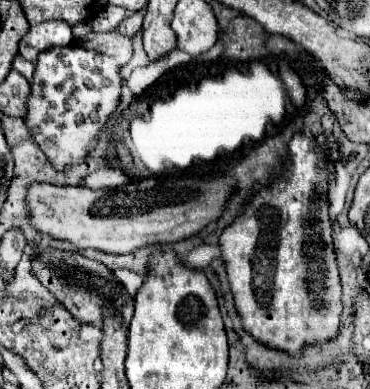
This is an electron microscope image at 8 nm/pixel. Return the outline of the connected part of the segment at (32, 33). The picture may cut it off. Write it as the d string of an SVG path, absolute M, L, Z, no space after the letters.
M50 20L30 26L30 30L20 40L20 54L26 60L36 62L38 54L44 52L46 48L54 48L54 46L64 48L68 44L72 44L72 28L66 22Z

